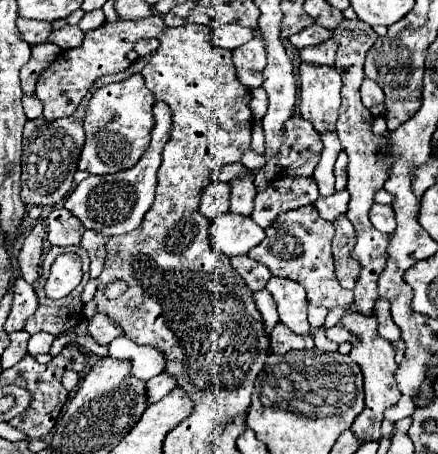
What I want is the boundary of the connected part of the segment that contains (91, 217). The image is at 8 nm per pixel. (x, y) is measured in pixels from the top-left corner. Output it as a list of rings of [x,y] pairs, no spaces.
[[[155,102],[153,116],[155,116],[155,126],[153,126],[149,148],[145,150],[145,154],[133,168],[117,172],[117,174],[89,176],[81,184],[77,184],[73,194],[65,200],[63,206],[73,216],[77,216],[87,230],[97,230],[101,234],[115,236],[115,234],[127,234],[143,222],[155,198],[155,186],[157,186],[155,174],[161,164],[161,150],[165,142],[169,140],[169,130],[171,130],[171,110],[165,102]]]

